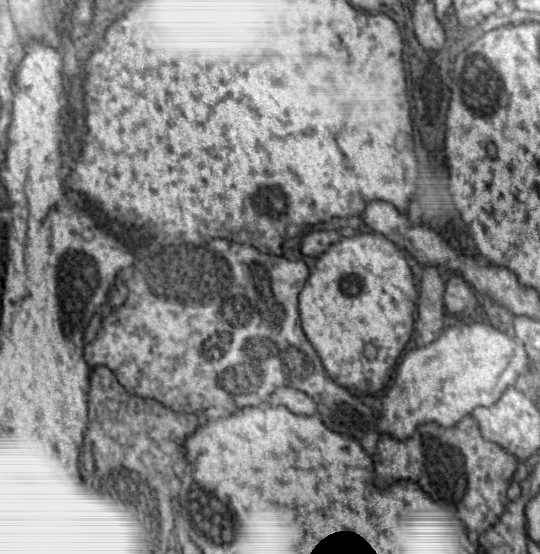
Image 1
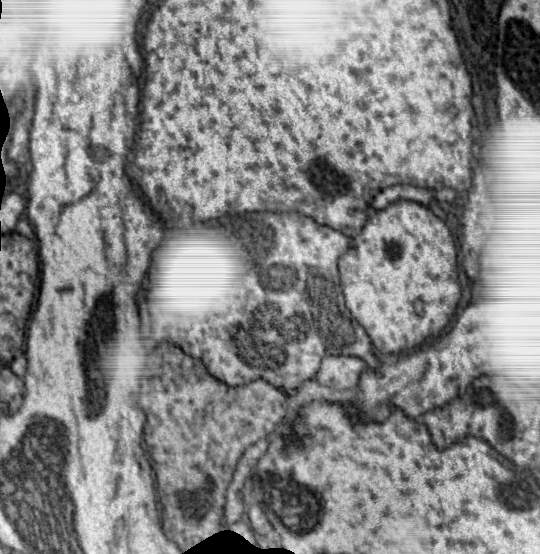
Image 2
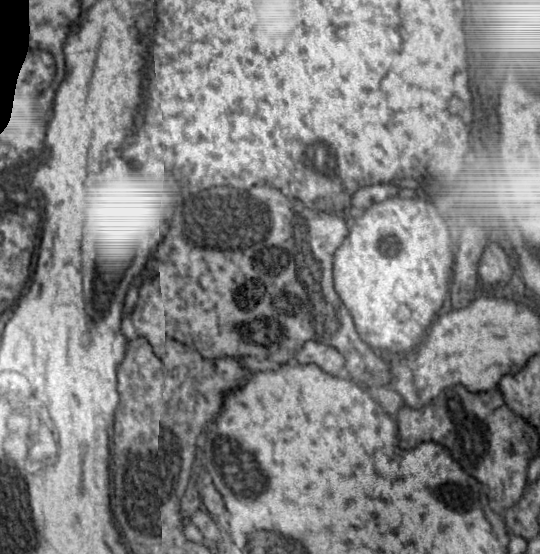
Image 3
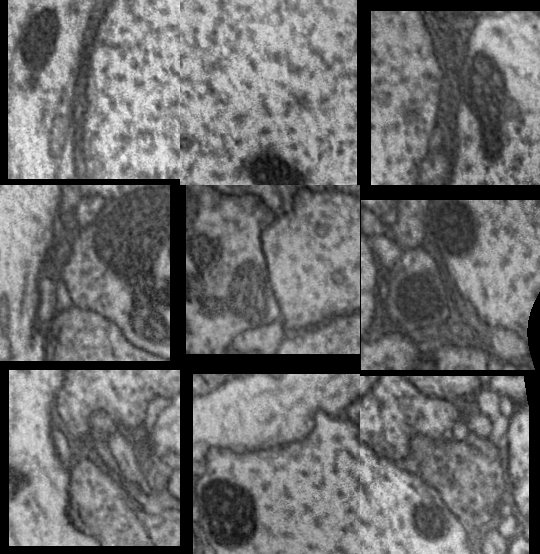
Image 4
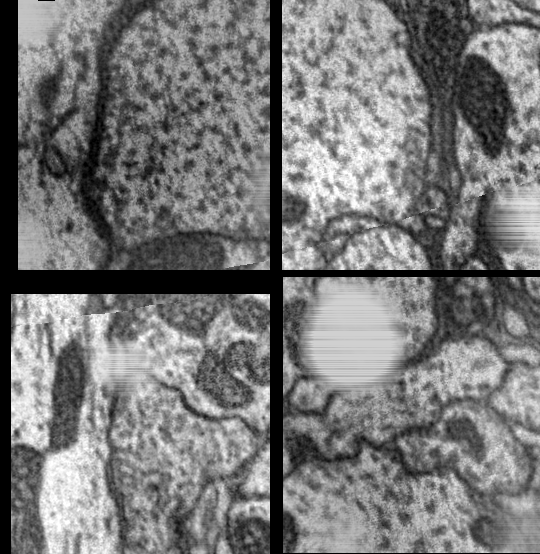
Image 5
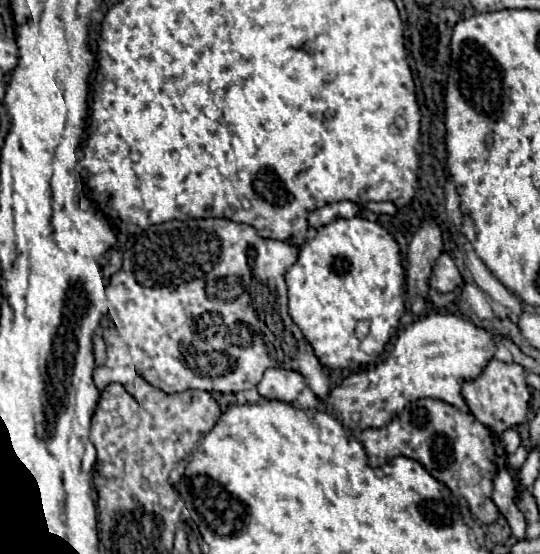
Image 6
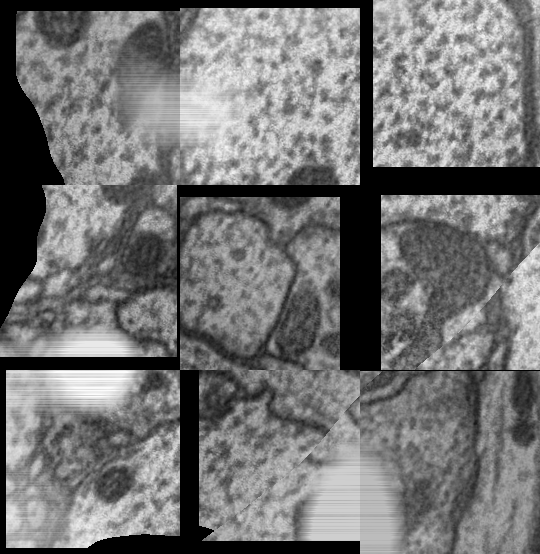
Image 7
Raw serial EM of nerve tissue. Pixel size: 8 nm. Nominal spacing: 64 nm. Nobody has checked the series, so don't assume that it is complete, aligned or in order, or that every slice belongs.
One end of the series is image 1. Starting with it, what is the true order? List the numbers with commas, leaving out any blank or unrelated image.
1, 3, 6, 2, 5, 7, 4

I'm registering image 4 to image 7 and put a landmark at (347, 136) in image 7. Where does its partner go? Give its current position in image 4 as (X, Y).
(240, 121)

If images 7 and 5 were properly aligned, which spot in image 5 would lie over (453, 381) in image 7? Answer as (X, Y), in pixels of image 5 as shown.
(136, 388)

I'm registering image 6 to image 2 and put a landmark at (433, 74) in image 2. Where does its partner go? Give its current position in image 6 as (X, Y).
(387, 91)

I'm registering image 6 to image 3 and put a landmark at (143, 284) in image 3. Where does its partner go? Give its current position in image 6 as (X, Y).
(110, 330)

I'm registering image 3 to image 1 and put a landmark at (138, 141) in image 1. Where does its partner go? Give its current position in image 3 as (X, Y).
(190, 85)

